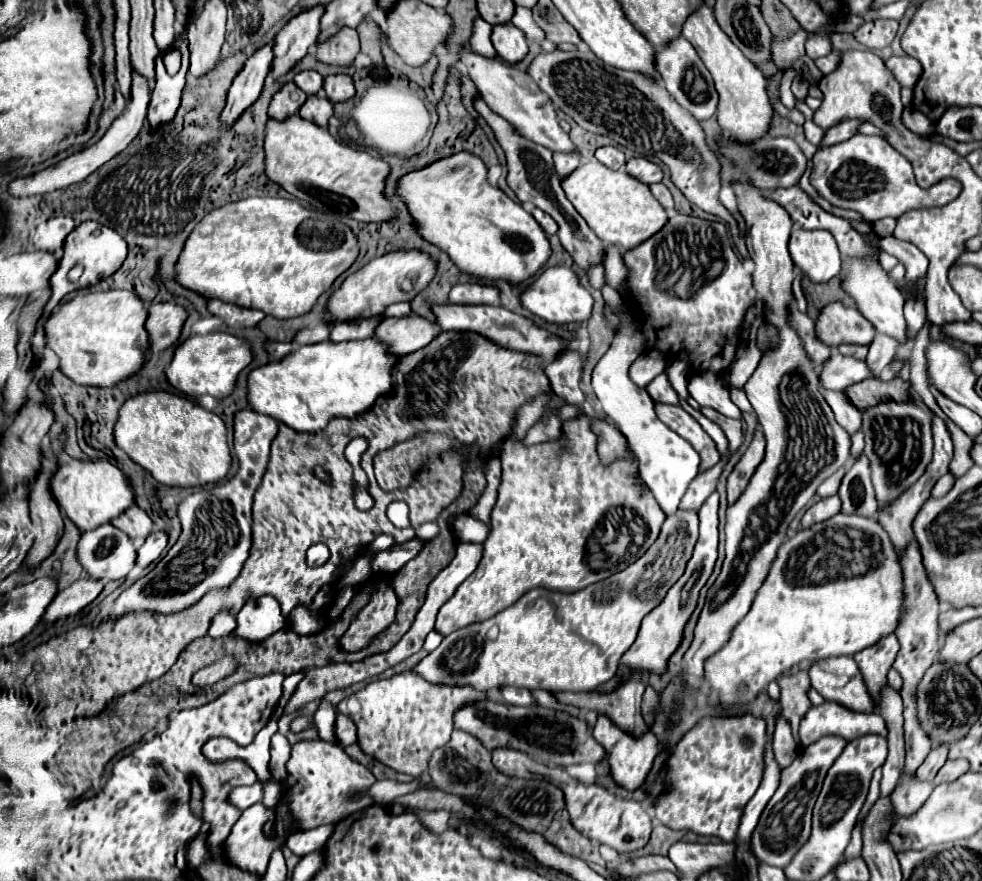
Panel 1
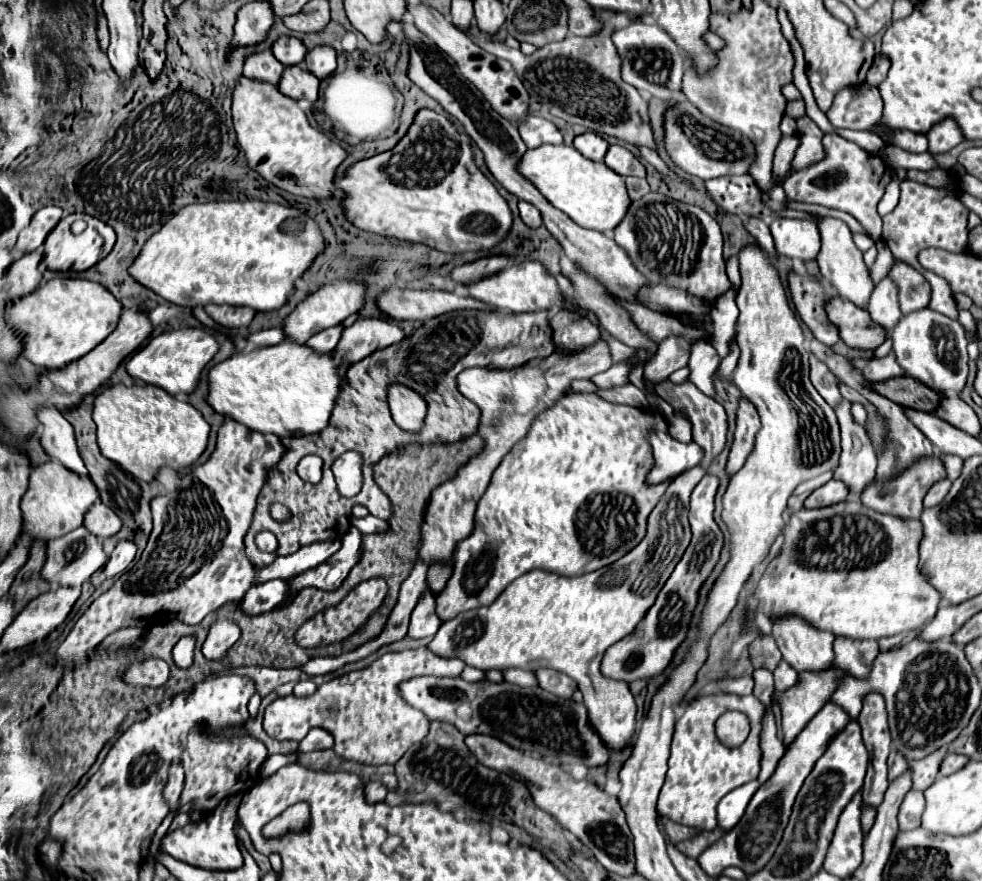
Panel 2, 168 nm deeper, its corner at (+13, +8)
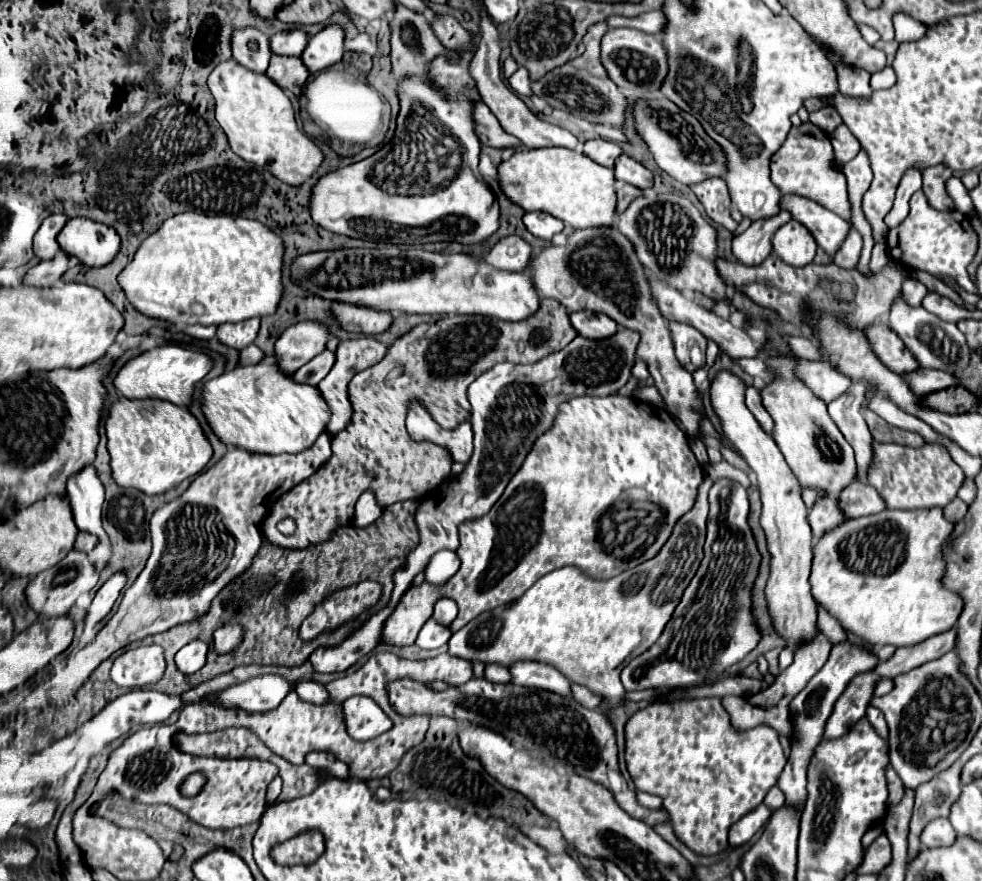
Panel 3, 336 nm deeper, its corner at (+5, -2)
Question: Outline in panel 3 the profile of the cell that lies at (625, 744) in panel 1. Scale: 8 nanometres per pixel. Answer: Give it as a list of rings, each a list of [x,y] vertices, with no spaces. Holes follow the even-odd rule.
[[[705,478],[705,482],[699,488],[699,498],[695,506],[679,518],[671,538],[661,548],[661,552],[647,560],[645,564],[639,564],[633,570],[621,572],[615,578],[609,580],[595,580],[587,578],[587,574],[575,566],[559,568],[555,572],[549,572],[541,580],[537,580],[531,590],[527,590],[517,602],[489,610],[473,618],[467,626],[463,626],[459,632],[455,632],[449,640],[449,654],[457,658],[467,660],[481,660],[497,662],[501,666],[509,666],[517,660],[539,660],[555,666],[561,674],[569,678],[569,682],[587,686],[595,694],[603,694],[605,702],[601,704],[601,712],[607,712],[611,706],[623,704],[621,696],[625,694],[625,688],[619,680],[619,672],[625,666],[625,662],[637,658],[645,650],[649,650],[661,636],[665,624],[671,620],[673,610],[677,608],[685,588],[689,586],[691,578],[695,576],[699,562],[703,560],[703,542],[705,542],[705,522],[707,522],[707,492],[711,488],[711,478]]]

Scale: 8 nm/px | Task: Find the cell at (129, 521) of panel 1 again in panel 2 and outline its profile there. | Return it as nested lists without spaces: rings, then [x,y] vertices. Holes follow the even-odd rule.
[[[99,502],[91,508],[91,512],[87,512],[87,518],[85,518],[83,526],[89,532],[95,532],[95,536],[99,536],[104,544],[105,552],[110,554],[119,542],[117,534],[123,528],[123,522],[109,506]]]

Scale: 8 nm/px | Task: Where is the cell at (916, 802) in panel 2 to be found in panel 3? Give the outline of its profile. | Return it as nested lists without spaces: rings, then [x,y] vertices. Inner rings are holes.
[[[937,818],[931,824],[927,824],[927,830],[923,830],[923,846],[937,848],[937,846],[951,846],[957,840],[955,830],[949,820]]]

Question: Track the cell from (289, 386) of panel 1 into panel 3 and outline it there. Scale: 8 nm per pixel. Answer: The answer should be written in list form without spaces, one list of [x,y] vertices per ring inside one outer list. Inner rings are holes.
[[[259,362],[253,366],[237,366],[231,372],[225,372],[203,386],[201,410],[213,434],[223,442],[247,450],[251,454],[295,454],[313,446],[321,432],[327,430],[327,404],[317,388],[297,384],[285,376],[275,364]]]

